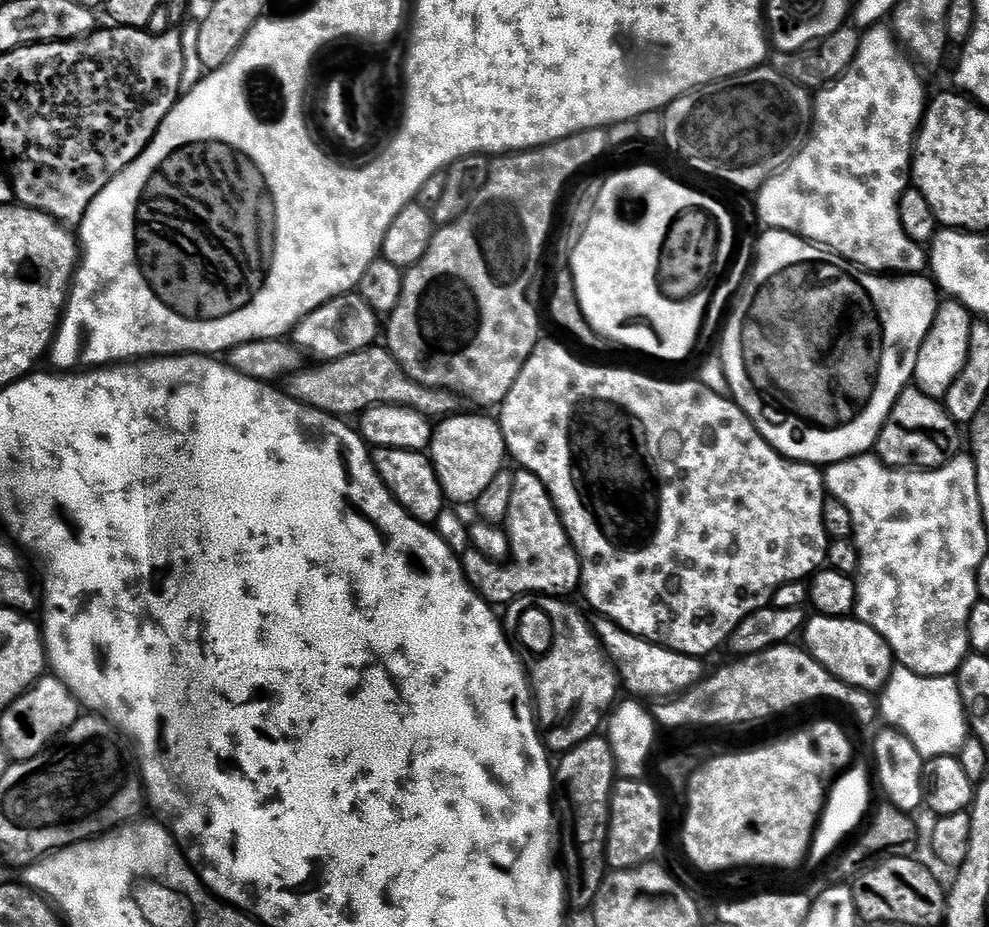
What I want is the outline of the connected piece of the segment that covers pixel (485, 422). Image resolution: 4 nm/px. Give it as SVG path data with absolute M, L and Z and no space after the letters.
M452 414L435 425L430 445L430 459L438 474L445 497L456 504L475 505L476 500L494 482L499 472L505 471L508 447L502 438L502 430L491 415L460 416Z

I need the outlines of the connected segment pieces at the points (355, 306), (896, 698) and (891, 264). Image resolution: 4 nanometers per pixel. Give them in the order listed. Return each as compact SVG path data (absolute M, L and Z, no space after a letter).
M358 294L339 296L326 302L318 310L314 310L296 325L290 333L291 343L305 353L313 352L320 362L346 358L350 354L358 354L358 350L366 350L377 343L376 335L382 332L382 320L378 313L366 306L366 302Z
M893 667L888 685L879 693L878 712L883 723L902 732L925 758L956 756L970 739L968 715L962 706L962 694L950 676L919 676L908 668Z
M883 23L874 24L861 35L858 54L850 67L841 74L837 80L819 89L814 96L814 111L810 121L810 135L805 139L804 147L796 153L795 158L785 168L781 168L777 175L772 176L758 189L760 196L756 200L756 208L760 211L760 220L768 230L778 232L793 232L801 236L803 240L811 240L812 243L827 248L829 252L836 253L843 260L855 264L857 268L863 268L866 272L877 274L920 274L929 267L930 256L921 245L915 244L902 230L902 218L898 214L898 206L902 194L910 187L909 169L914 159L916 138L920 130L920 123L924 121L926 105L929 103L929 93L924 93L924 80L916 73L917 65L910 59L895 31Z

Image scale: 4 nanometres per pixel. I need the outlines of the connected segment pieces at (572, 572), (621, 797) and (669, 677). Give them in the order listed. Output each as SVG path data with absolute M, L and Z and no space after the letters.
M520 470L514 475L506 531L512 559L507 566L487 560L475 550L469 550L462 556L466 578L489 604L507 606L519 596L533 594L568 598L575 588L577 591L581 587L580 555L576 553L576 547L572 545L568 531L560 521L560 513L554 506L552 495L532 472Z
M617 779L612 786L612 806L608 814L608 847L606 864L609 869L636 868L657 859L656 851L664 840L664 804L660 796L644 784L643 779Z
M597 615L595 619L596 638L607 652L609 660L612 661L612 667L616 670L619 683L623 687L625 684L632 691L629 693L633 697L643 698L645 701L663 702L679 696L681 692L689 692L705 678L705 661L701 657L687 656L664 648L660 644L652 644L648 640L622 630L613 620L608 620L602 615Z

